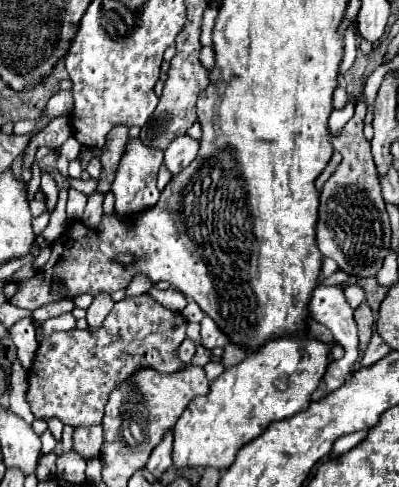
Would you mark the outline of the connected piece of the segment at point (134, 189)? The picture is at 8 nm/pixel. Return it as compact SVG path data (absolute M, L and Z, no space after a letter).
M133 139L127 145L127 153L123 155L119 169L117 169L117 177L113 181L113 195L115 195L115 213L125 219L131 221L137 213L151 209L157 199L159 199L159 191L157 191L157 173L161 167L161 157L163 151L149 151L149 147L145 147L143 143L137 143L137 139Z

